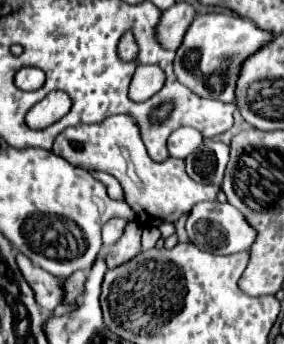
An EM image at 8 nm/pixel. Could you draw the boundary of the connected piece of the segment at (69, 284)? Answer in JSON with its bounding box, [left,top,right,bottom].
[64,271,86,303]

